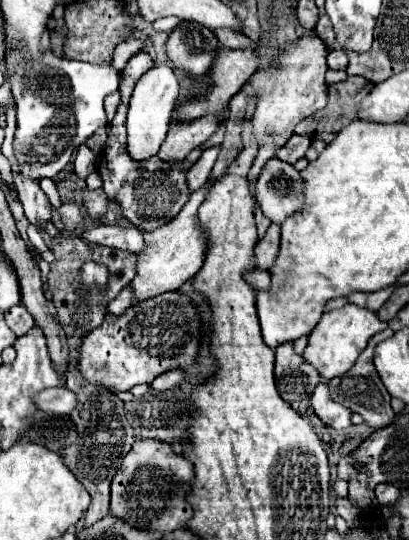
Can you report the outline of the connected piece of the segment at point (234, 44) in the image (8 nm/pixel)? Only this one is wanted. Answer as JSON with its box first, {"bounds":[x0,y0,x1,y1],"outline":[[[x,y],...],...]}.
{"bounds":[216,32,258,52],"outline":[[[216,32],[220,44],[224,48],[232,48],[232,50],[246,50],[248,46],[258,52],[258,44],[254,44],[250,38],[246,38],[244,34],[234,34],[234,32]]]}

